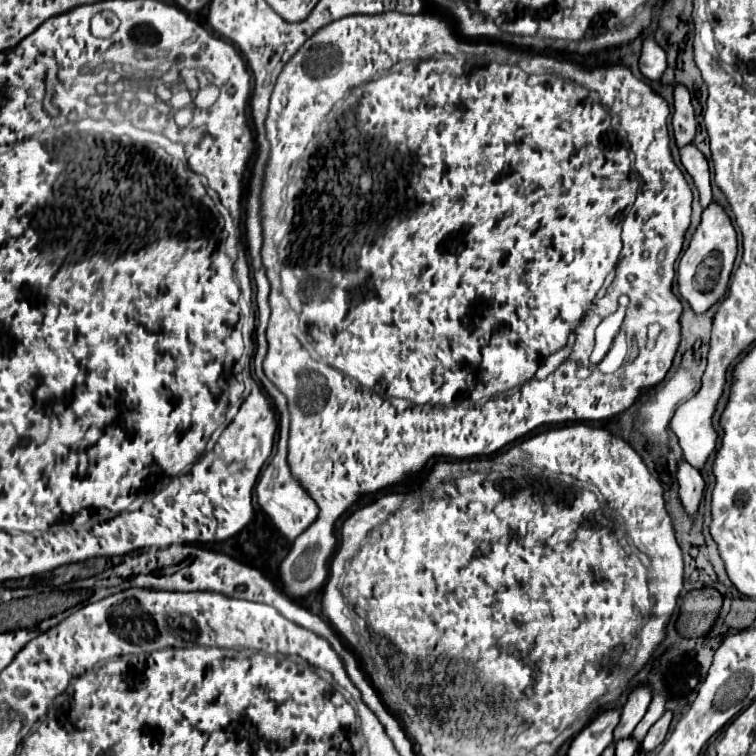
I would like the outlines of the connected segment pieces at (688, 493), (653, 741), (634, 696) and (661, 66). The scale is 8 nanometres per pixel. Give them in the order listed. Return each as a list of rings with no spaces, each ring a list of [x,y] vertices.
[[[682,461],[678,465],[678,483],[680,483],[680,501],[682,501],[682,507],[686,509],[686,513],[692,517],[692,521],[696,519],[698,515],[698,509],[700,509],[700,503],[704,499],[704,489],[706,489],[706,483],[700,475],[698,469],[694,469],[690,463]]]
[[[668,711],[668,713],[664,713],[664,715],[662,715],[662,717],[660,717],[652,727],[650,727],[648,735],[646,735],[646,737],[644,737],[644,741],[642,741],[642,749],[644,749],[646,753],[654,751],[660,743],[664,743],[666,735],[668,735],[670,721],[672,721],[672,713]]]
[[[648,685],[636,687],[636,689],[630,693],[626,705],[622,707],[620,721],[618,721],[616,729],[614,729],[614,741],[620,741],[620,739],[626,739],[626,737],[632,735],[634,727],[636,727],[636,725],[640,723],[640,719],[644,717],[646,709],[648,709],[648,705],[650,705],[650,699],[652,699],[652,695],[650,695],[650,687],[648,687]]]
[[[652,39],[644,41],[642,55],[640,55],[640,71],[646,79],[652,79],[652,81],[662,79],[666,71],[666,53]]]

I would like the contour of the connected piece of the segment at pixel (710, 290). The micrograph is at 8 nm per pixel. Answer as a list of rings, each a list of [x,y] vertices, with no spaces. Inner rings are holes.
[[[712,203],[702,213],[702,221],[700,221],[688,249],[680,257],[678,269],[676,269],[678,293],[684,301],[688,301],[690,309],[696,315],[706,313],[714,303],[718,303],[722,299],[734,259],[736,259],[736,251],[738,251],[738,245],[736,245],[736,231],[732,227],[732,221],[718,203]]]

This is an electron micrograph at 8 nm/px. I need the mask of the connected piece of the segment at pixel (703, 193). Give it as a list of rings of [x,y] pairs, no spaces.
[[[686,145],[680,149],[682,165],[694,179],[694,185],[698,187],[700,193],[700,205],[706,209],[712,203],[712,191],[710,191],[710,171],[708,171],[708,161],[706,157],[698,151],[696,145]]]

